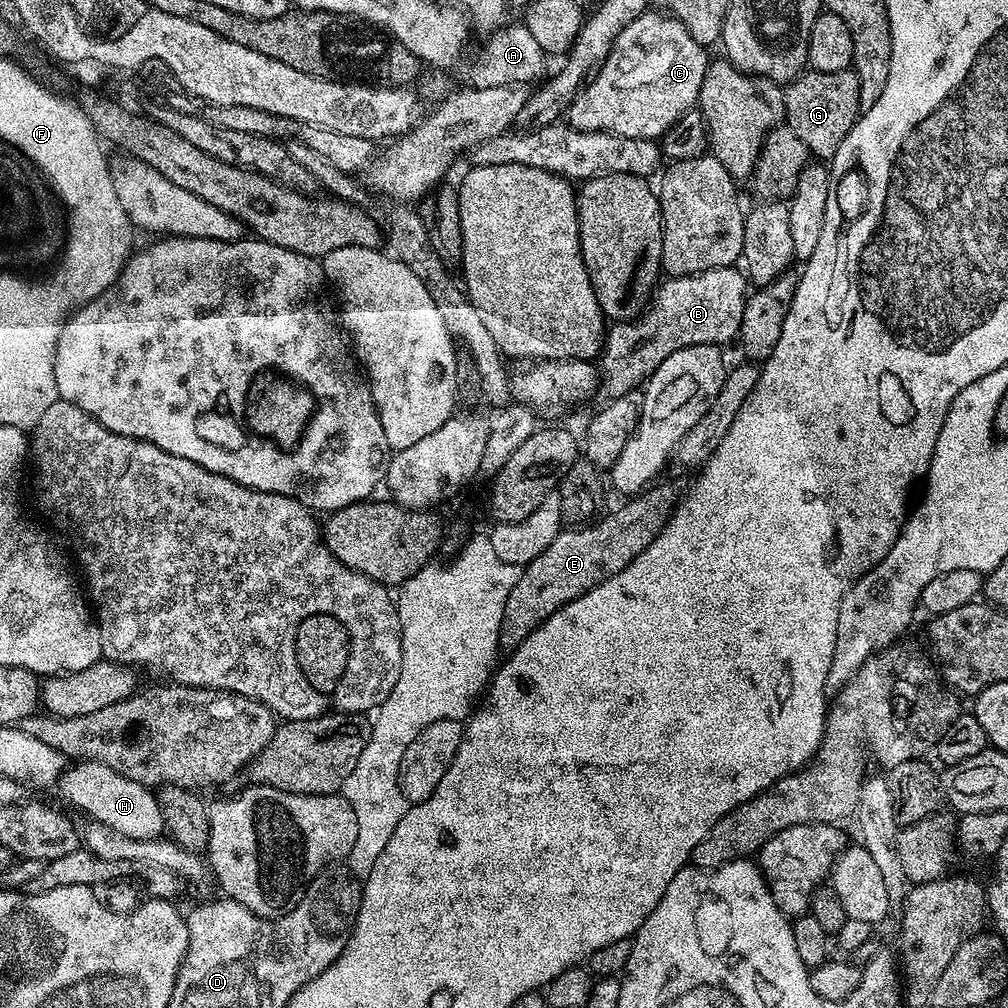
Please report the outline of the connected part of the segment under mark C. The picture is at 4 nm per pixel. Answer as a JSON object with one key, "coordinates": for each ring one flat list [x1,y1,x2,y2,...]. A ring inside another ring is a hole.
{"coordinates":[[660,10,642,13,618,34,603,64,572,97,567,123,583,132,613,132,643,140,663,137,682,114,697,107,710,63,708,52,675,16]]}

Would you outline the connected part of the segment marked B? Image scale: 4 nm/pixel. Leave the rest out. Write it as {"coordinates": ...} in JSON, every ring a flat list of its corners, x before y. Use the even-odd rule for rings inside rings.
{"coordinates":[[736,266,706,270,693,276,674,276,665,279,653,291,648,307,636,319,621,320,613,323,607,329,604,347,598,357,602,384,613,388,616,396,626,396,633,391,631,388,639,389,648,377,654,374,654,370,658,366,662,366,662,362,666,362,666,358,670,358,670,354,674,354,686,346,698,346,699,344,724,346,727,340,735,341,740,334,742,310,749,291,750,284,745,273]]}

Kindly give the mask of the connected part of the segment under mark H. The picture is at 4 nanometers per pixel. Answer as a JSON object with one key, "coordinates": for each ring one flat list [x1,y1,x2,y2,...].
{"coordinates":[[80,758,69,763,60,775,59,788,66,803,81,808,95,823,110,826,126,838,154,840,164,832,160,801,153,789,118,774,118,770,110,770,102,762]]}

